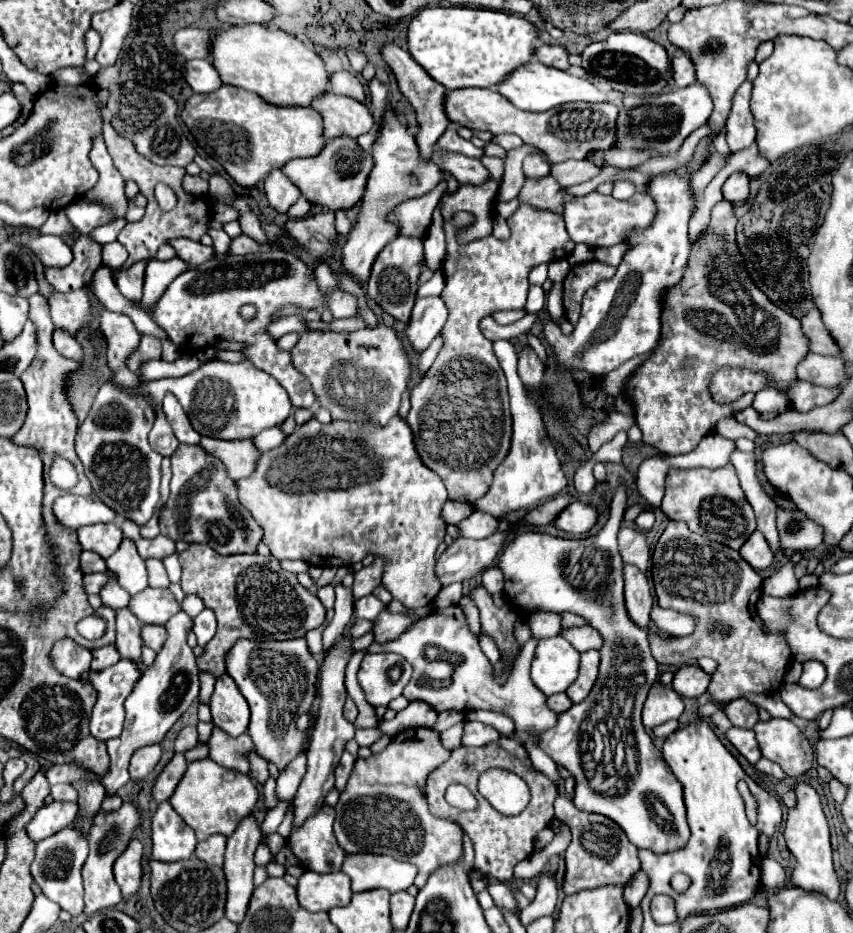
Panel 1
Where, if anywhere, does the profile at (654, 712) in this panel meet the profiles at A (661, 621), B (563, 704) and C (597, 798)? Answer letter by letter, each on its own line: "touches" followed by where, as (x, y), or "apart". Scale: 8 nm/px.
A: apart
B: apart
C: touches (642, 709)

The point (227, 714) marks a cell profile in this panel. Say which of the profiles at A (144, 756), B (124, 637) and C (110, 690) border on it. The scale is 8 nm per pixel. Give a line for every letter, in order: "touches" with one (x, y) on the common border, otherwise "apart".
A: apart
B: apart
C: apart

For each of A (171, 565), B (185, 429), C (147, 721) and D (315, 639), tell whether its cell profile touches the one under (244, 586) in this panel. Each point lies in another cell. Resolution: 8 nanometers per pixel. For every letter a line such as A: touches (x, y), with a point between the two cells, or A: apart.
A: touches (181, 568)
B: apart
C: touches (196, 666)
D: touches (313, 628)

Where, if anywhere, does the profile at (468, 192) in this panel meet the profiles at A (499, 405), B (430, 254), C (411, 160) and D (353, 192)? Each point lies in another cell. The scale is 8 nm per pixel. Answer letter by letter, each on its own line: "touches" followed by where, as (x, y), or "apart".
A: touches (464, 211)
B: touches (441, 212)
C: touches (455, 191)
D: apart

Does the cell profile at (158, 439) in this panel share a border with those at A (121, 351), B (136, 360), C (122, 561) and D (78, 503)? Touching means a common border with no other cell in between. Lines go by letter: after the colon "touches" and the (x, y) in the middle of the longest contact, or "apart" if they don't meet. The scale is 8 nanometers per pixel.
A: touches (148, 437)
B: apart
C: apart
D: apart

